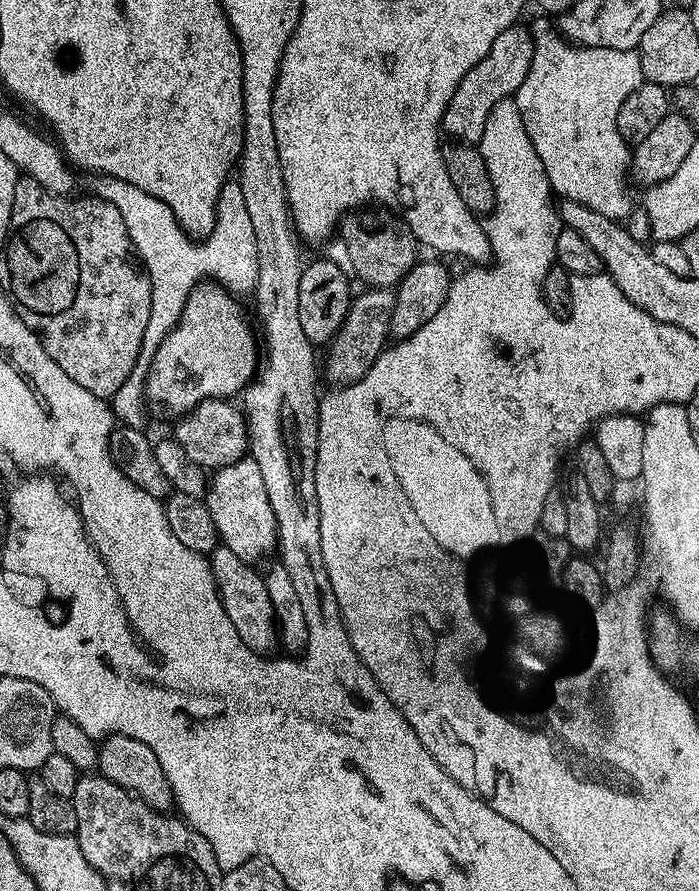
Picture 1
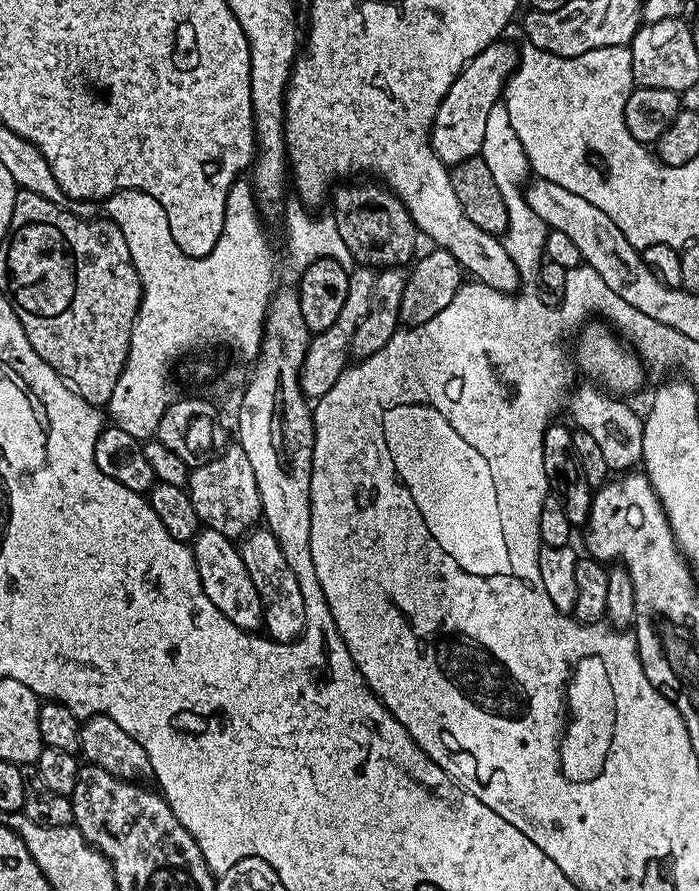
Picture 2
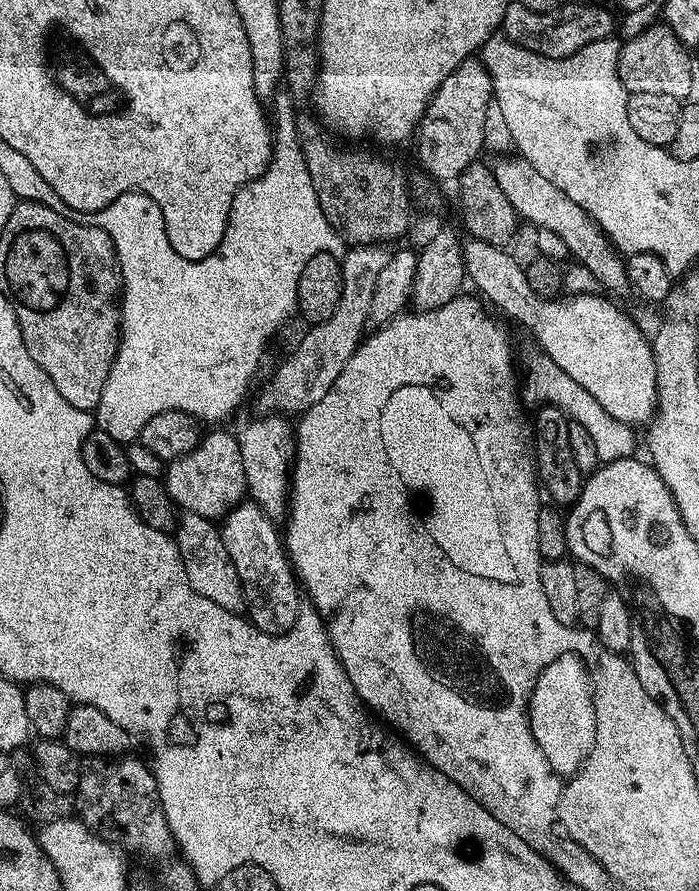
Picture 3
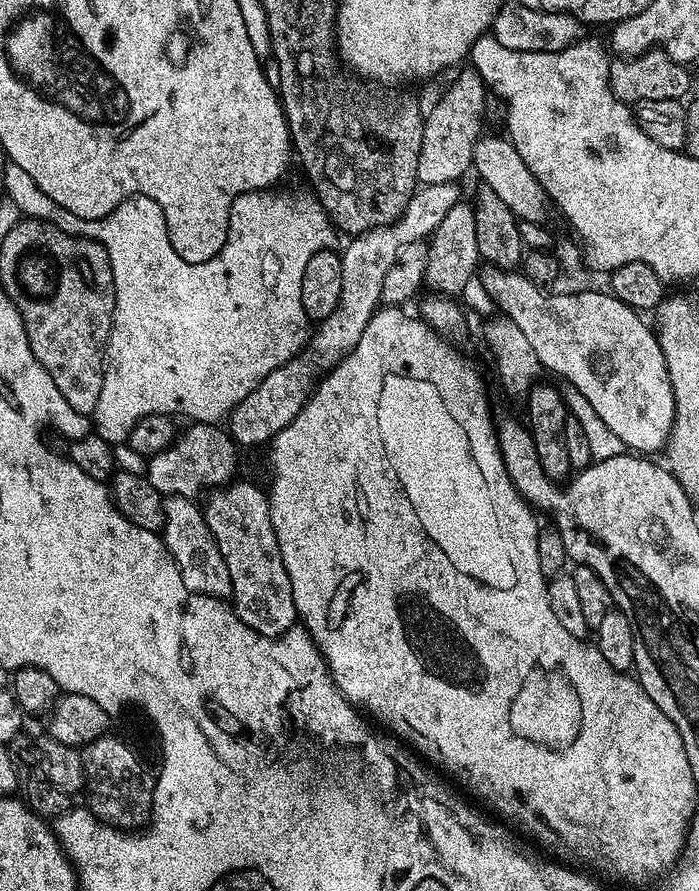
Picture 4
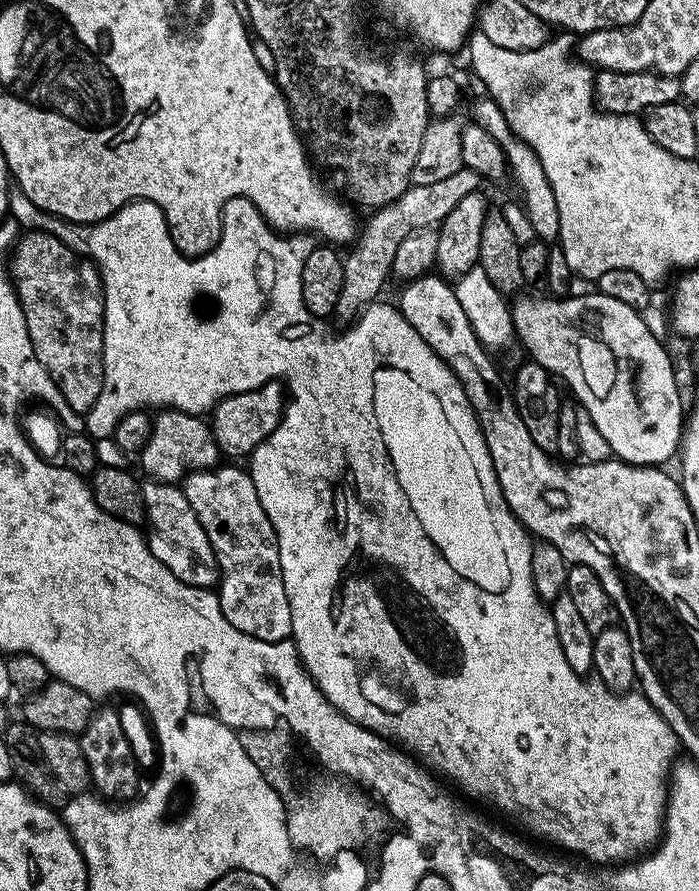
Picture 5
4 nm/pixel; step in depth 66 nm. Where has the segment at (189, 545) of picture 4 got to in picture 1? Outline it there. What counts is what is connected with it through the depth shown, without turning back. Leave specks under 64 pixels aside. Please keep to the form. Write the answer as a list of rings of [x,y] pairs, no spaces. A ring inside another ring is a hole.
[[[217,546],[210,553],[210,563],[220,601],[224,604],[230,622],[234,622],[234,630],[238,630],[238,638],[242,638],[242,642],[246,642],[250,650],[261,654],[271,653],[271,648],[277,647],[278,633],[274,606],[266,591],[263,575],[259,571],[256,573],[257,569],[253,565],[242,562],[242,558],[234,554],[234,550],[223,546]]]

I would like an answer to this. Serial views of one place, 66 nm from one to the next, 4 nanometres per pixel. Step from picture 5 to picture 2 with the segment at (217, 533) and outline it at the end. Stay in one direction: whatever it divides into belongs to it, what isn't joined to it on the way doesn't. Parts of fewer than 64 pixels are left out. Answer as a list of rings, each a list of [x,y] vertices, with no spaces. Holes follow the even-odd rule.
[[[260,526],[249,531],[239,541],[240,557],[246,562],[246,570],[250,570],[250,582],[254,582],[254,590],[258,590],[258,598],[264,603],[263,631],[278,644],[291,644],[303,634],[306,626],[306,602],[302,598],[302,590],[298,590],[298,578],[286,562],[286,554],[282,546],[269,532],[267,527]]]

